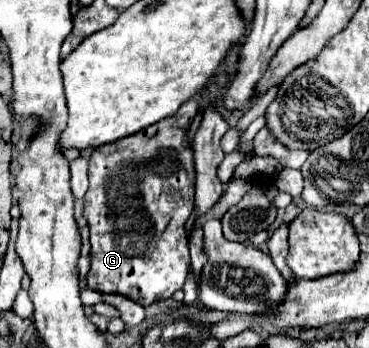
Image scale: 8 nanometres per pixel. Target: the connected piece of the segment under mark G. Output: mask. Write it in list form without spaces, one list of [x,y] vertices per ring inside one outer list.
[[[189,99],[179,107],[179,113],[141,129],[131,137],[97,147],[89,157],[89,189],[83,209],[91,233],[91,269],[85,275],[89,289],[99,293],[117,293],[143,307],[167,301],[175,291],[183,289],[189,273],[185,223],[193,213],[195,193],[195,159],[189,145],[189,127],[197,109],[197,101]]]

